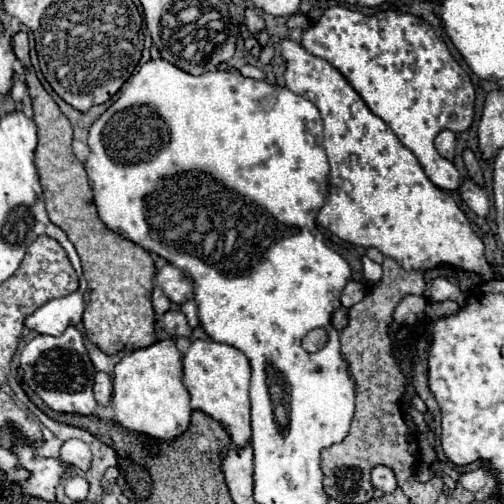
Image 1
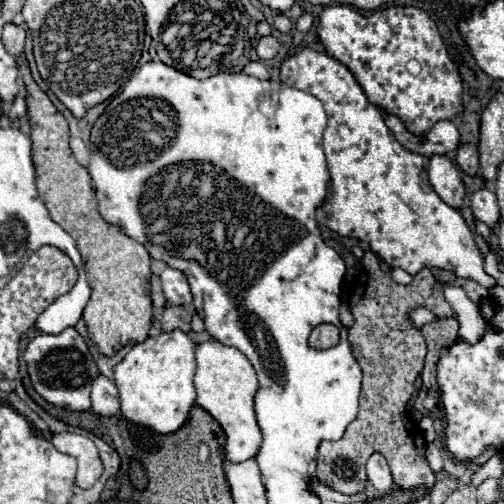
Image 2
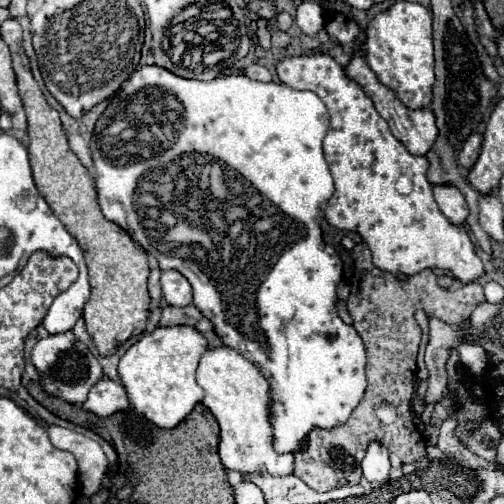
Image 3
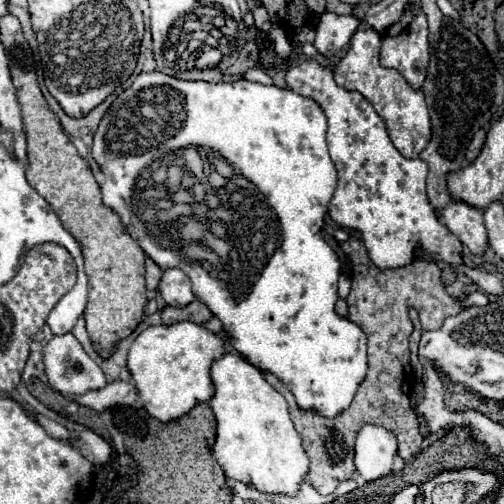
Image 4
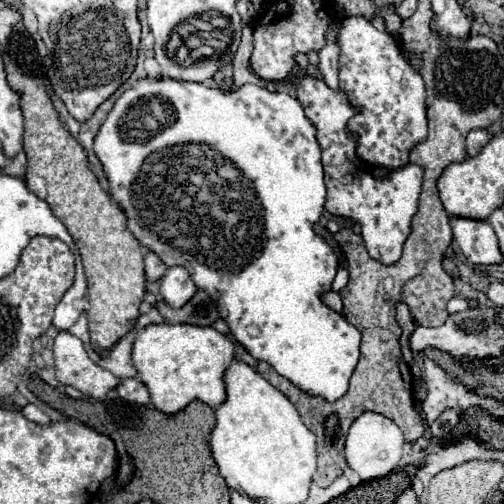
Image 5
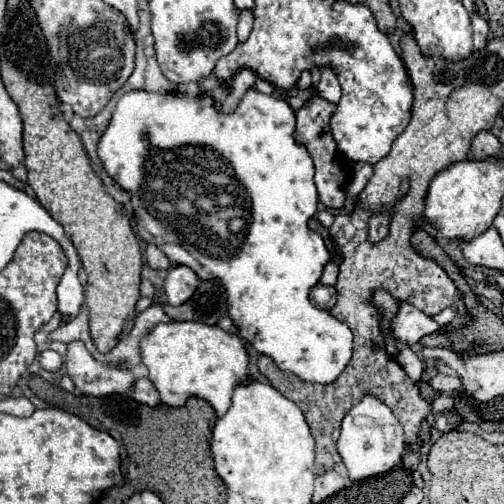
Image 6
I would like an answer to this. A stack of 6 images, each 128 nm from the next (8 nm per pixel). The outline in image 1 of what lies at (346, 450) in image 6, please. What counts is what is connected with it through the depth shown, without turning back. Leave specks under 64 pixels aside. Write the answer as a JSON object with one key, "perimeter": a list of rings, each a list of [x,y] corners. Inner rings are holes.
{"perimeter":[[[376,466],[372,470],[372,484],[374,484],[374,488],[382,490],[384,494],[392,494],[398,488],[396,476],[394,476],[392,468],[388,468],[388,466]]]}

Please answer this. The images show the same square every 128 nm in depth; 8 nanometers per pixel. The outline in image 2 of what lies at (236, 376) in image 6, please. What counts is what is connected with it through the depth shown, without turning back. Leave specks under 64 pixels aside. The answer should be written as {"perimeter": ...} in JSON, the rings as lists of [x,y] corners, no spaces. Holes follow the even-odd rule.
{"perimeter":[[[180,330],[162,332],[156,338],[148,338],[132,346],[124,360],[114,366],[114,382],[120,392],[122,416],[130,422],[152,428],[158,434],[176,432],[188,420],[190,408],[196,400],[192,384],[194,370],[194,342]]]}

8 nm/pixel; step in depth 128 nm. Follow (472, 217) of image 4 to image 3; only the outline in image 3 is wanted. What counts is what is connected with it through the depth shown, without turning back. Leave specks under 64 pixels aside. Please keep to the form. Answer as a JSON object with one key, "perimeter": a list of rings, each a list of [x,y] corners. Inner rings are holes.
{"perimeter":[[[434,184],[434,198],[436,198],[440,210],[444,212],[444,216],[448,216],[448,220],[452,220],[452,224],[464,224],[466,222],[468,206],[466,206],[462,192],[456,186]]]}

